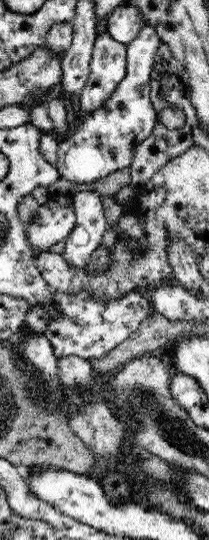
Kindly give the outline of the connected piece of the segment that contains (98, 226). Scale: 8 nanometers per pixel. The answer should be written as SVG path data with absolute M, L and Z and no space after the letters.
M84 190L74 194L74 212L77 224L65 240L65 260L81 268L92 252L100 247L109 228L103 210L103 195L98 191Z

